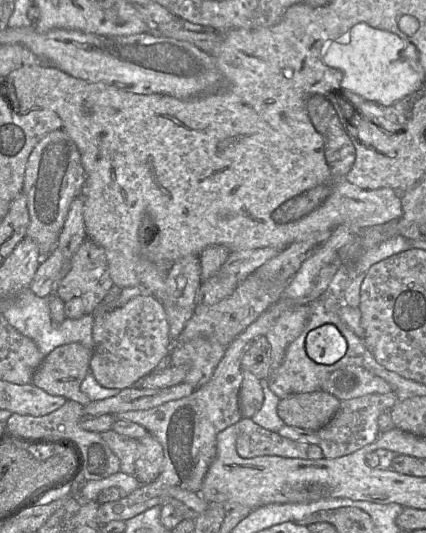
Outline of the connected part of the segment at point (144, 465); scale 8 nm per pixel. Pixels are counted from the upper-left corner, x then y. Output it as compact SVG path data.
M150 433L138 440L135 460L135 477L140 484L153 482L161 472L164 463L162 445Z

